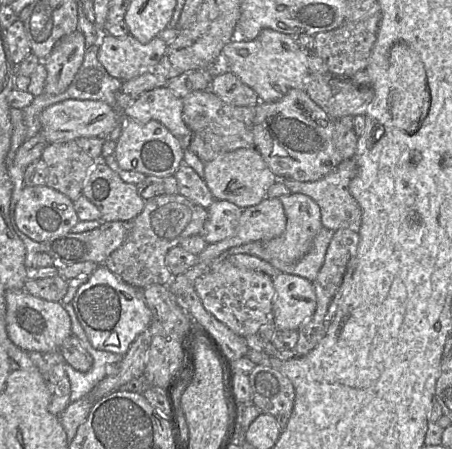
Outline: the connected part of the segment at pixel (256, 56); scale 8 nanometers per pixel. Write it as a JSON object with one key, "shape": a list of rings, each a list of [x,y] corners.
{"shape":[[[263,29],[252,41],[230,41],[222,50],[221,61],[225,69],[233,72],[244,84],[256,92],[261,102],[278,101],[291,89],[306,90],[307,79],[311,74],[307,67],[304,50],[297,39],[271,29]]]}

